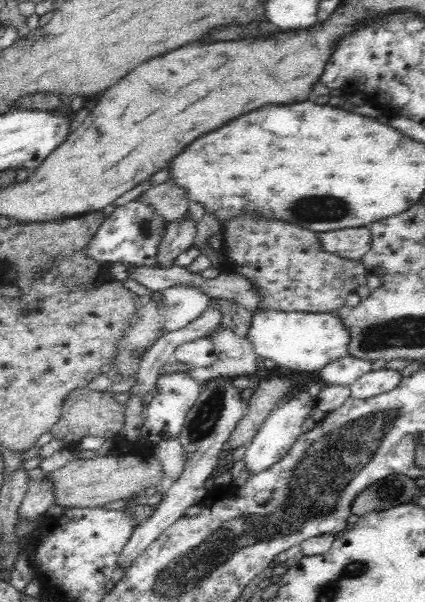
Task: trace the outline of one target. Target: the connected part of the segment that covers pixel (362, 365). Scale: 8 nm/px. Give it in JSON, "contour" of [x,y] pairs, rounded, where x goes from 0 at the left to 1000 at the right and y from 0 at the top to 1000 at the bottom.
{"contour":[[[821,588],[793,593],[751,616],[753,636],[758,643],[812,641],[821,645],[845,626],[875,616],[873,606],[868,600],[821,591]]]}

